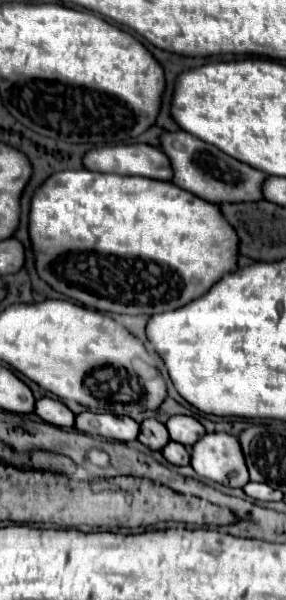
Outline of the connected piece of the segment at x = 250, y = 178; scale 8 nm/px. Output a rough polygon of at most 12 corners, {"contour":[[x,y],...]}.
{"contour":[[186,131],[162,133],[172,183],[208,203],[258,201],[266,175]]}

